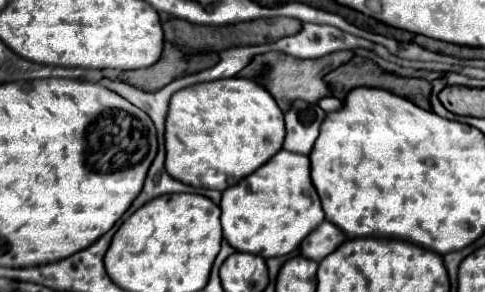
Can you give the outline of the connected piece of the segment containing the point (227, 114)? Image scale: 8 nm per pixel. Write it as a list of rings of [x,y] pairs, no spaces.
[[[227,78],[195,84],[173,94],[167,114],[165,168],[195,188],[227,190],[253,174],[283,148],[285,120],[273,96],[253,80]]]

